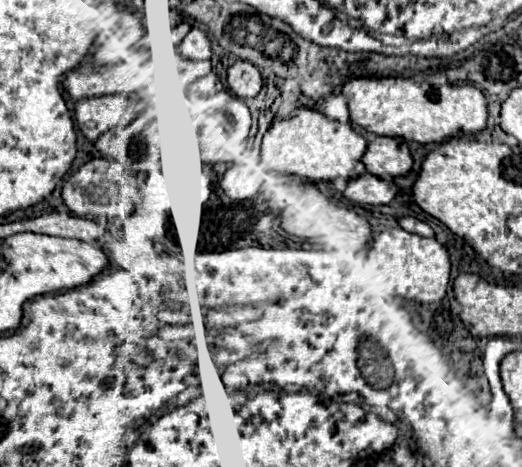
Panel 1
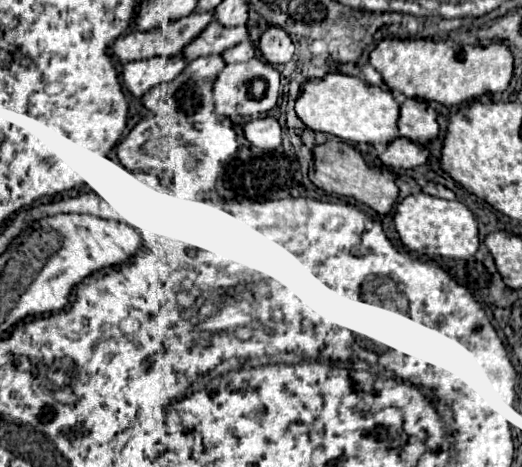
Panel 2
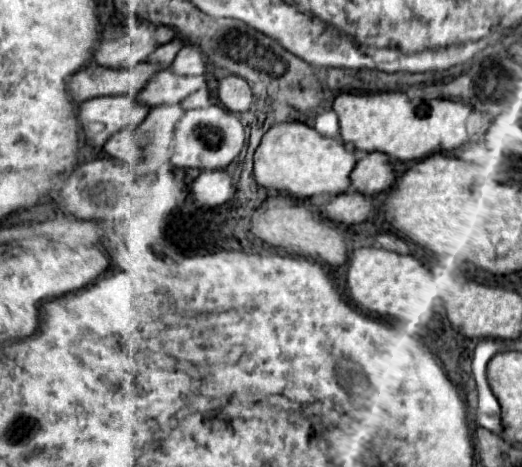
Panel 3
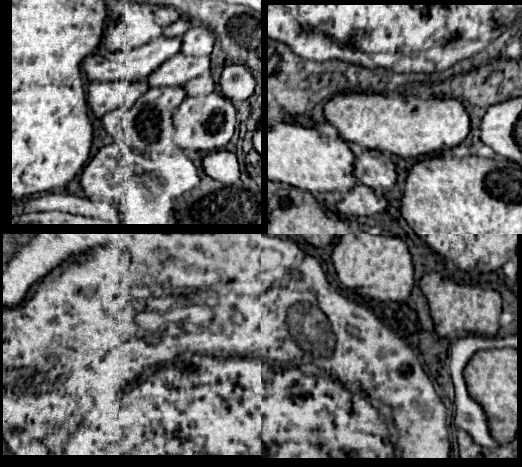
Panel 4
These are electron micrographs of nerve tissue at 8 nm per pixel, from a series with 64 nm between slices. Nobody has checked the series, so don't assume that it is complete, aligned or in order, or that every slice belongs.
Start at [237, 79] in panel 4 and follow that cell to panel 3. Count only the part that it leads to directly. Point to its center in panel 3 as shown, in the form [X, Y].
[235, 92]

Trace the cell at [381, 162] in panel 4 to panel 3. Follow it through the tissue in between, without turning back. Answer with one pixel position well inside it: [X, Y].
[373, 175]

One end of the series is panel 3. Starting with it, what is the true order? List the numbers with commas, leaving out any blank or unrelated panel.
3, 1, 2, 4

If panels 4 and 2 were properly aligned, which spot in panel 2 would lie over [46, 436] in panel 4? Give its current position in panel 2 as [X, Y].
[93, 438]

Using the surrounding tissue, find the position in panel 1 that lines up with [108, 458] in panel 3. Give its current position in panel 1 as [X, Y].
[91, 459]

